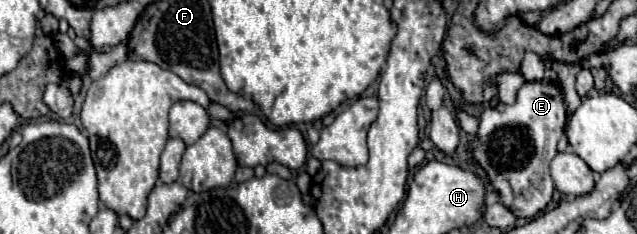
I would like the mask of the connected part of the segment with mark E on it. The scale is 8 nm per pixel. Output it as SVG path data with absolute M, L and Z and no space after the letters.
M525 82L515 104L497 104L483 108L479 132L469 144L471 156L483 166L491 186L515 216L533 218L541 212L555 190L549 174L549 162L557 154L557 142L565 128L567 106L557 84Z

